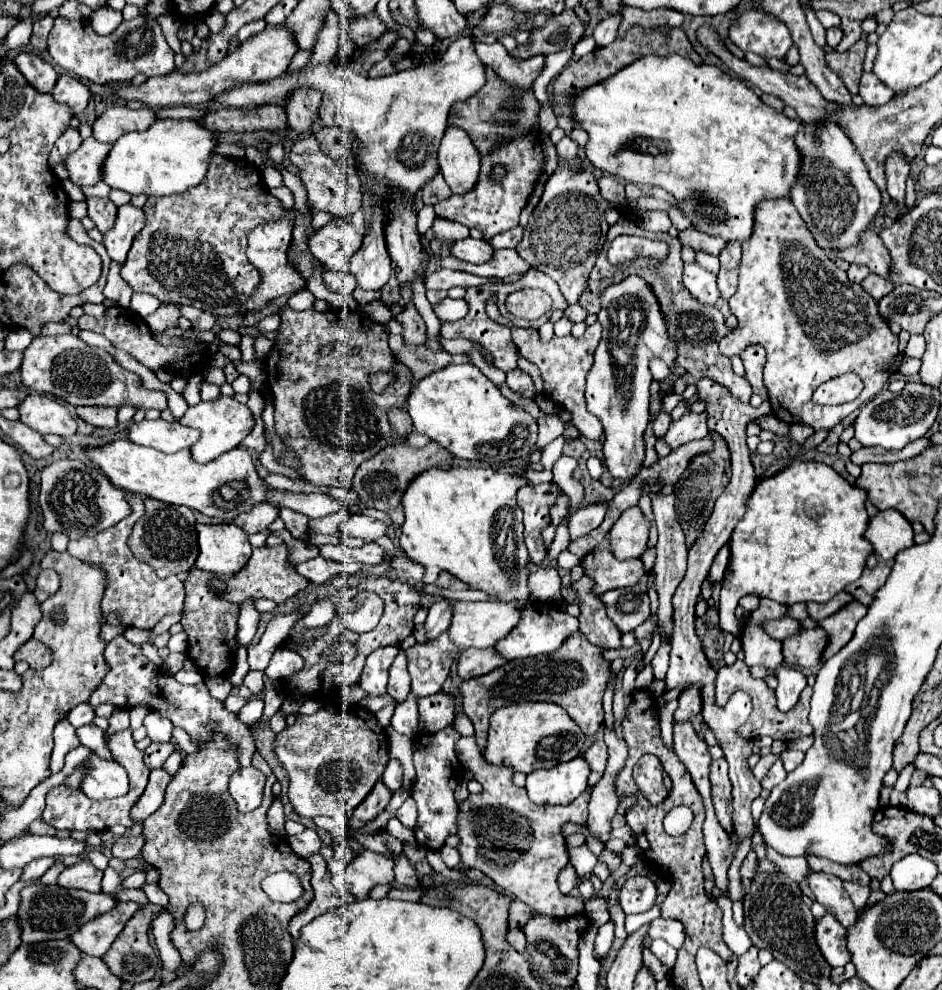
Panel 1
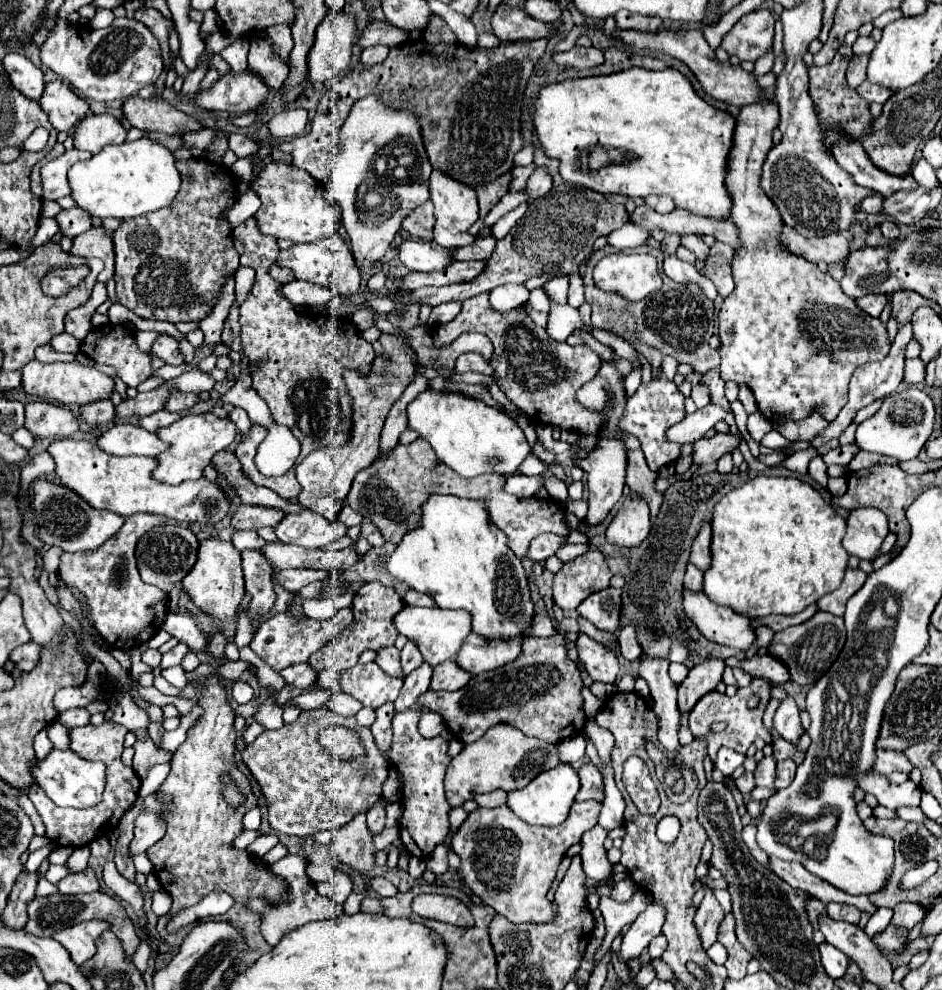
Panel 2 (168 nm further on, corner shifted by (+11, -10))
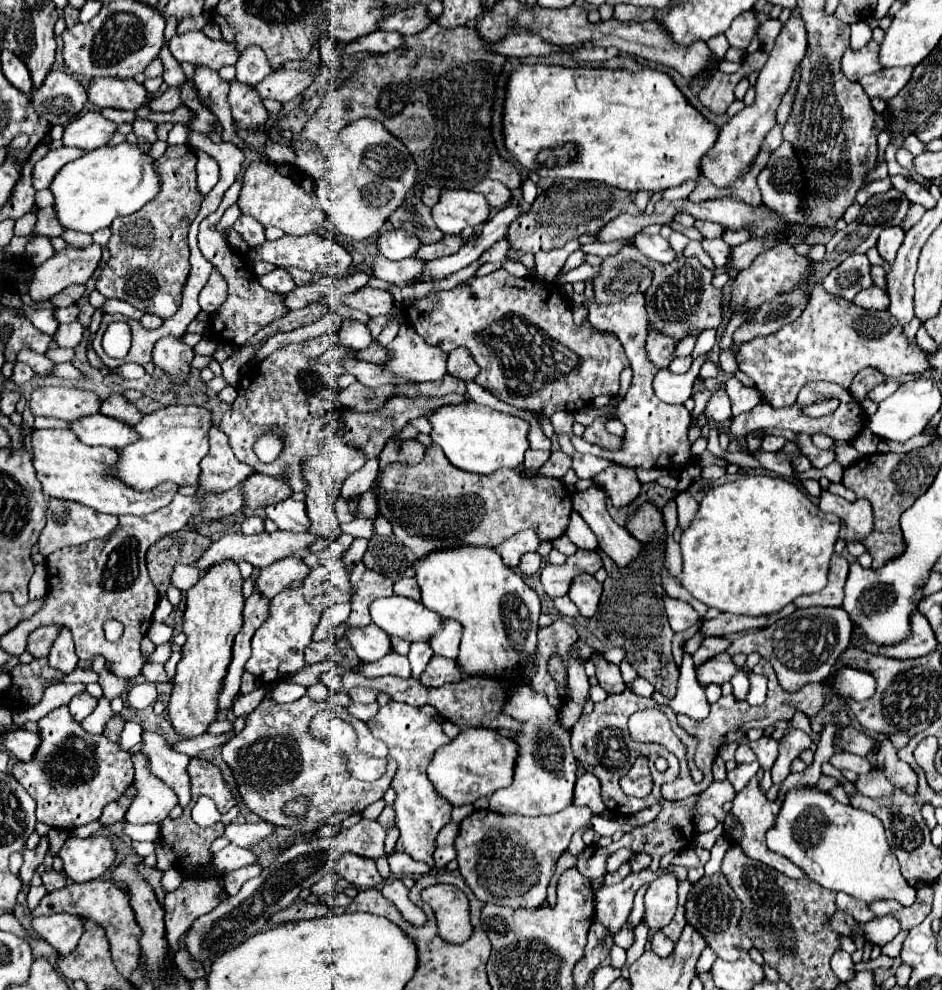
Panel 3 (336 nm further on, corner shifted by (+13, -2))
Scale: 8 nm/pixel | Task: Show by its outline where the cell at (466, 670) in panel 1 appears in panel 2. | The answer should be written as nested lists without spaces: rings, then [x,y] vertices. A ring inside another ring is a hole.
[[[443,662],[433,668],[431,678],[431,690],[459,690],[469,682],[469,674],[465,670],[459,670],[455,662]]]

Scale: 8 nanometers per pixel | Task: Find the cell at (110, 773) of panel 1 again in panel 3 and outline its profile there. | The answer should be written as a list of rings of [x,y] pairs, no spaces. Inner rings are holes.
[[[13,730],[5,736],[3,746],[21,762],[29,762],[33,758],[33,750],[37,750],[39,734],[27,732],[27,730]]]

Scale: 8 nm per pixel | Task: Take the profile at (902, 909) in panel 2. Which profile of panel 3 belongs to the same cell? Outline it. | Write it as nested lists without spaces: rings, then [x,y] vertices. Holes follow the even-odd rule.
[[[885,914],[881,918],[873,918],[871,922],[867,922],[863,926],[863,930],[865,930],[867,940],[871,940],[873,944],[883,946],[883,944],[891,942],[897,936],[897,932],[901,930],[901,924],[893,914]]]

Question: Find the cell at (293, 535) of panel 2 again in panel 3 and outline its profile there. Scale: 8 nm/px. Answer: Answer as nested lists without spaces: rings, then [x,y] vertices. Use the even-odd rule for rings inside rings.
[[[287,498],[273,506],[265,508],[267,518],[271,518],[279,530],[287,532],[309,532],[309,516],[305,510],[305,502],[297,502]]]

